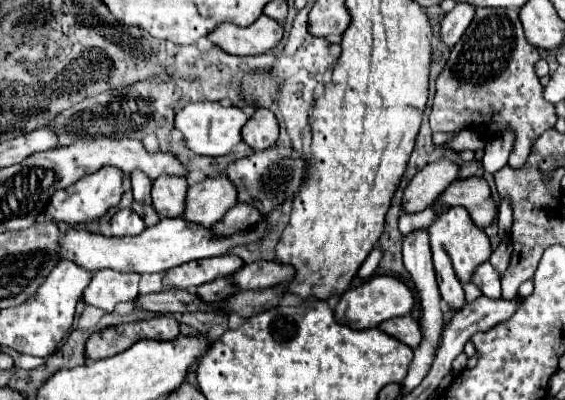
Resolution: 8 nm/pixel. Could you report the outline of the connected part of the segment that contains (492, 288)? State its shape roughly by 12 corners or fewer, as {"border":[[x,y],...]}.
{"border":[[488,261],[476,267],[472,283],[486,297],[500,297],[500,275]]}

